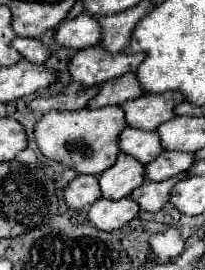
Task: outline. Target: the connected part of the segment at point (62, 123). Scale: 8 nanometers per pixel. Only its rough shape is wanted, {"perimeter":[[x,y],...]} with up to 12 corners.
{"perimeter":[[121,106],[51,110],[39,150],[79,174],[117,160]]}

